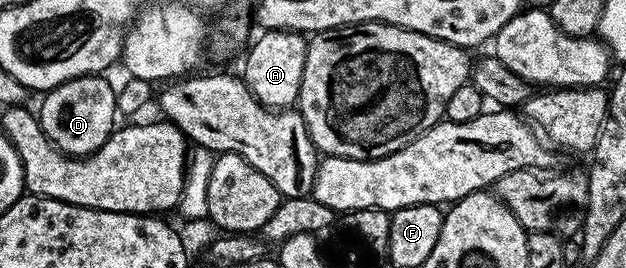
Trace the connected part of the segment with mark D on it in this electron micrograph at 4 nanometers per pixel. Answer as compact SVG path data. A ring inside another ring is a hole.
M103 75L79 76L76 80L67 80L58 85L57 88L49 88L43 93L40 104L40 112L38 111L38 119L40 128L46 134L46 138L50 138L52 145L58 151L64 153L65 156L89 156L94 150L98 150L98 146L102 146L106 142L106 138L112 135L117 127L118 121L118 103L117 89L110 81L104 80Z

